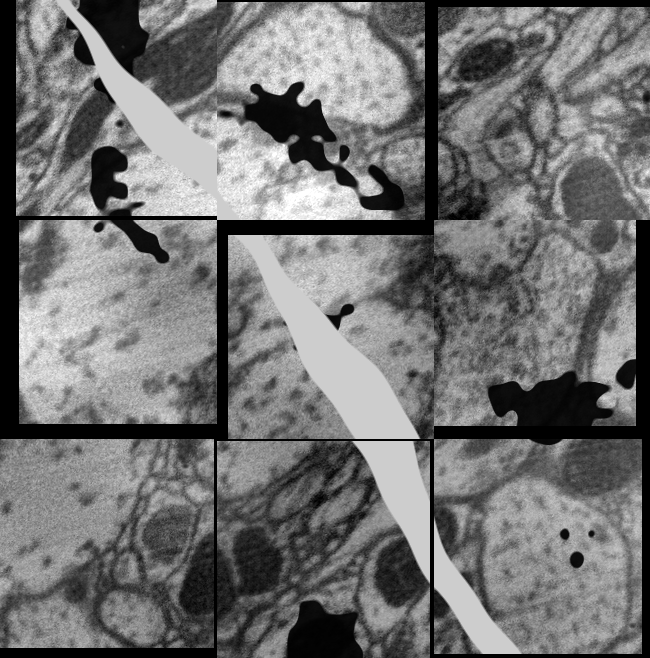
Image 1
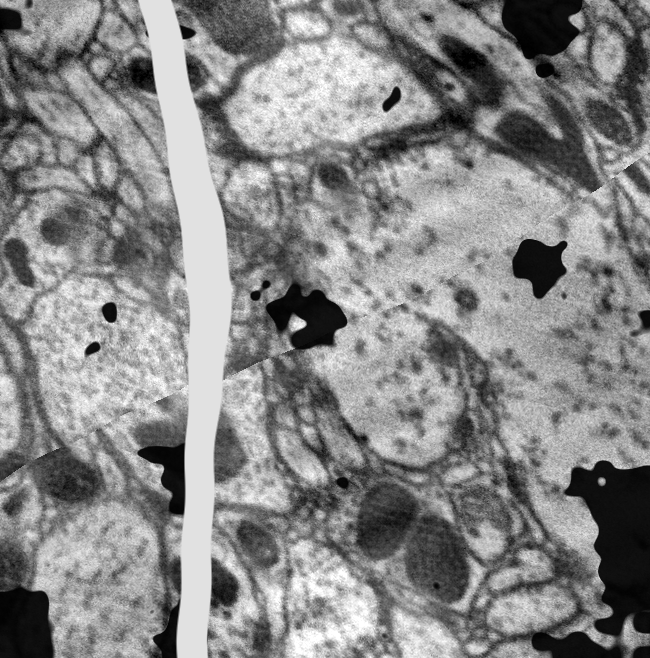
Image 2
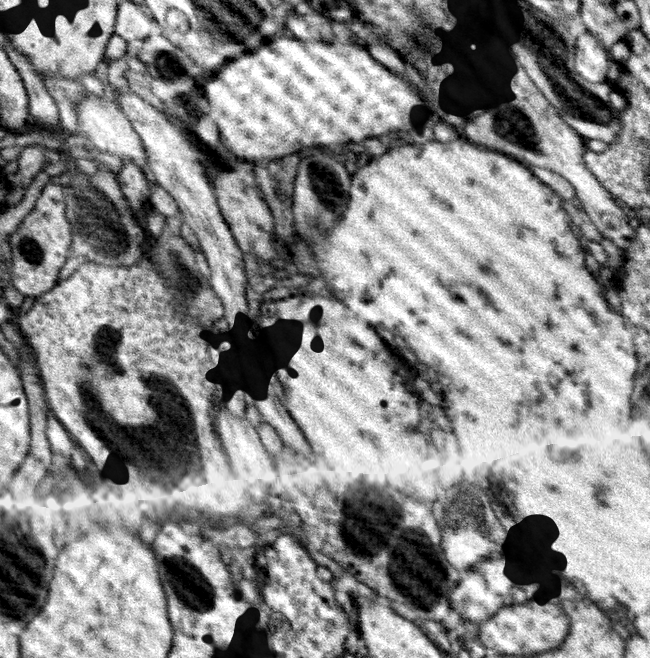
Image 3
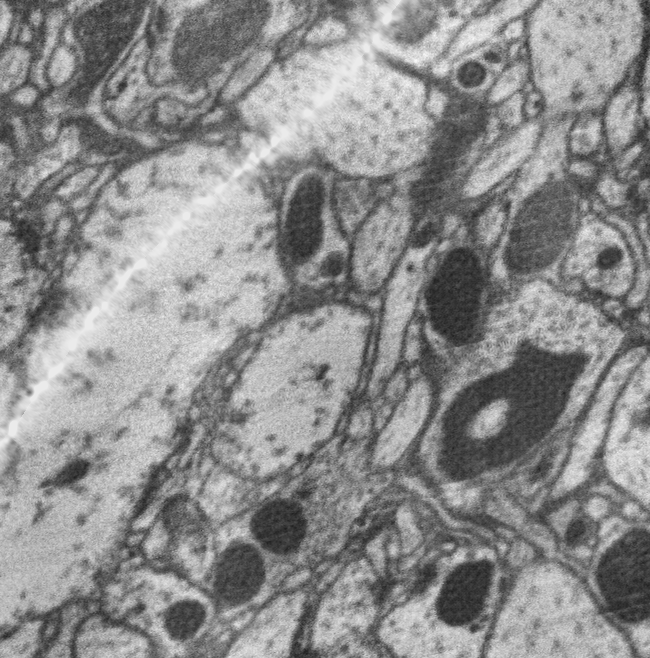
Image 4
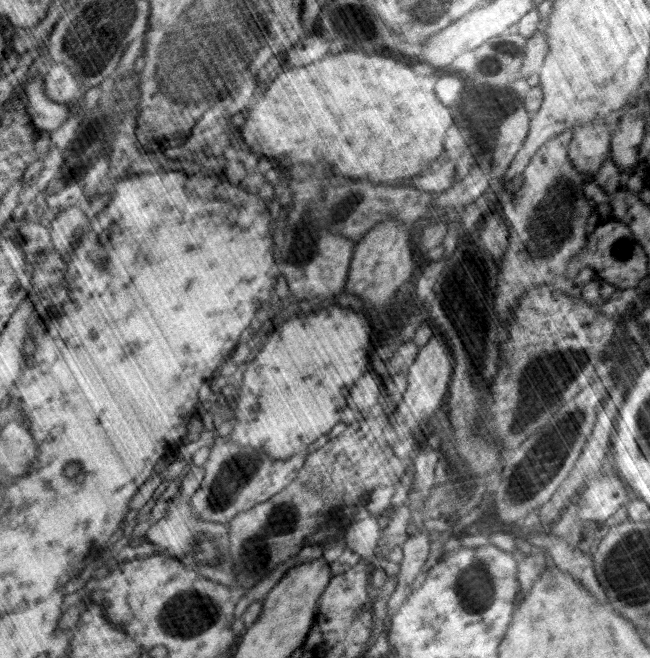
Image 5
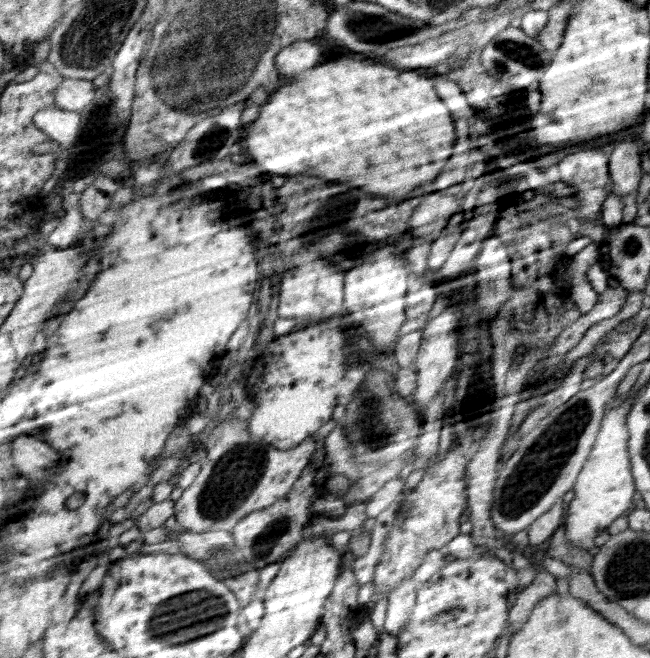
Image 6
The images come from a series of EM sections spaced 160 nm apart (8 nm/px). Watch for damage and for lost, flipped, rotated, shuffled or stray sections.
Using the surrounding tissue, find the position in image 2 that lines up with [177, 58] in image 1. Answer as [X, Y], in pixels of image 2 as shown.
[505, 84]

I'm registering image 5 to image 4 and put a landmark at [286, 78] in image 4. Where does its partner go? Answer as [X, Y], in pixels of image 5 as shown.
[278, 86]

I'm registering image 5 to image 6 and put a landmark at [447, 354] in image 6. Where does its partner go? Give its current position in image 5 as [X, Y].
[447, 354]

